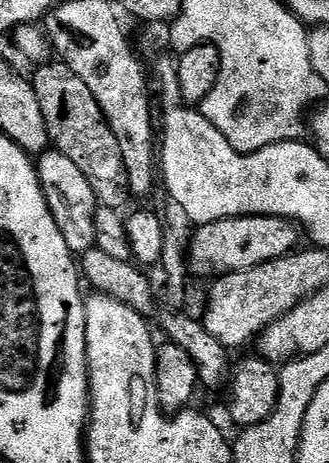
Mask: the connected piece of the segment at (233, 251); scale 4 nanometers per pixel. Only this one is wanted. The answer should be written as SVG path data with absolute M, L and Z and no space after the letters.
M240 214L238 218L215 220L206 226L197 226L192 231L187 249L188 269L194 275L202 274L208 280L222 274L243 274L247 270L254 270L259 264L274 262L294 253L300 238L303 238L303 234L297 223L286 218Z

